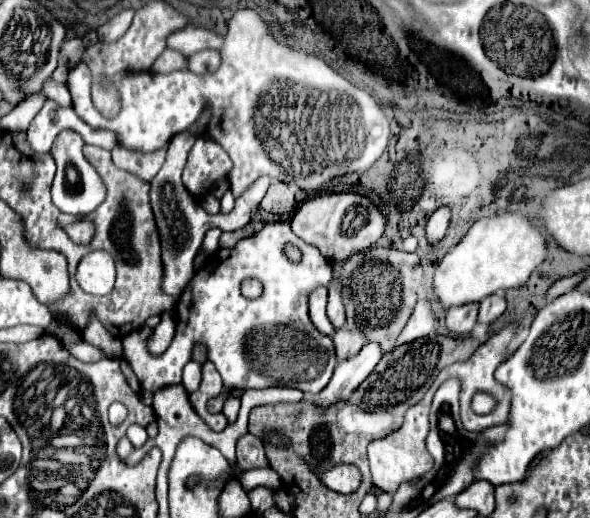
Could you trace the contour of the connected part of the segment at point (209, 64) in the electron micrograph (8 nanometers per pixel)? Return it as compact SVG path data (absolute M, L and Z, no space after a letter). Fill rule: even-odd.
M201 50L187 58L187 68L195 74L205 74L205 72L215 72L219 68L219 62L221 56L217 50Z

